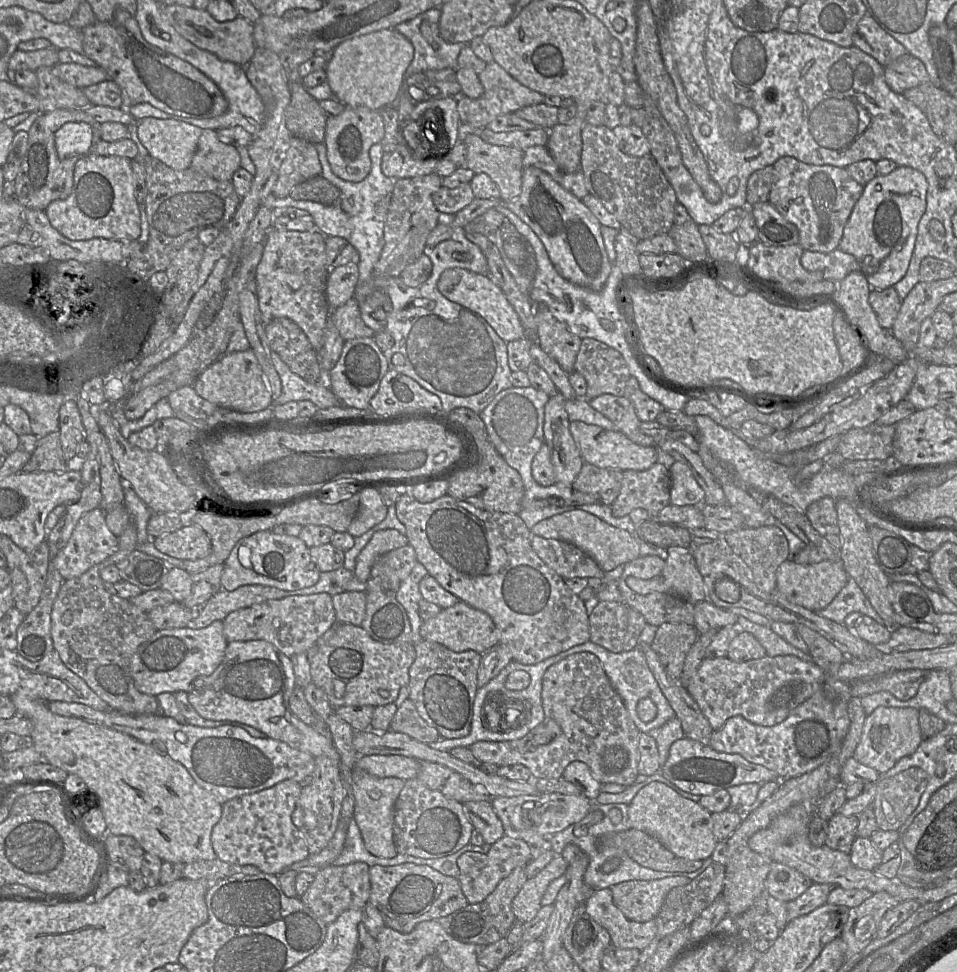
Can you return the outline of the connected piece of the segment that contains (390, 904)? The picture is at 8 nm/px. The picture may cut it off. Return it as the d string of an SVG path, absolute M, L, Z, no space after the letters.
M403 863L396 866L375 865L369 869L369 903L380 912L388 926L402 934L411 932L423 921L437 920L468 905L459 881L427 865Z

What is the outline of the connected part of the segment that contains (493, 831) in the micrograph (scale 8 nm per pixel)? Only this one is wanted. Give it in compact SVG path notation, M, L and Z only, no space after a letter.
M470 801L463 806L473 828L481 833L486 844L492 845L505 835L503 824L490 801Z

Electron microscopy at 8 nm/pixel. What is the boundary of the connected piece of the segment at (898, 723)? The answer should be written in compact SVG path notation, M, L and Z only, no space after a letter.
M877 707L864 722L853 757L880 774L887 772L902 757L915 753L923 741L918 714L919 711L915 708Z

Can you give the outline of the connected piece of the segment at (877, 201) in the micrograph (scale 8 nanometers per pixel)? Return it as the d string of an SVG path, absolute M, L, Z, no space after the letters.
M898 166L887 175L878 174L864 186L845 224L839 249L857 259L871 289L884 290L905 276L914 252L918 224L926 210L927 189L924 174L908 166Z

